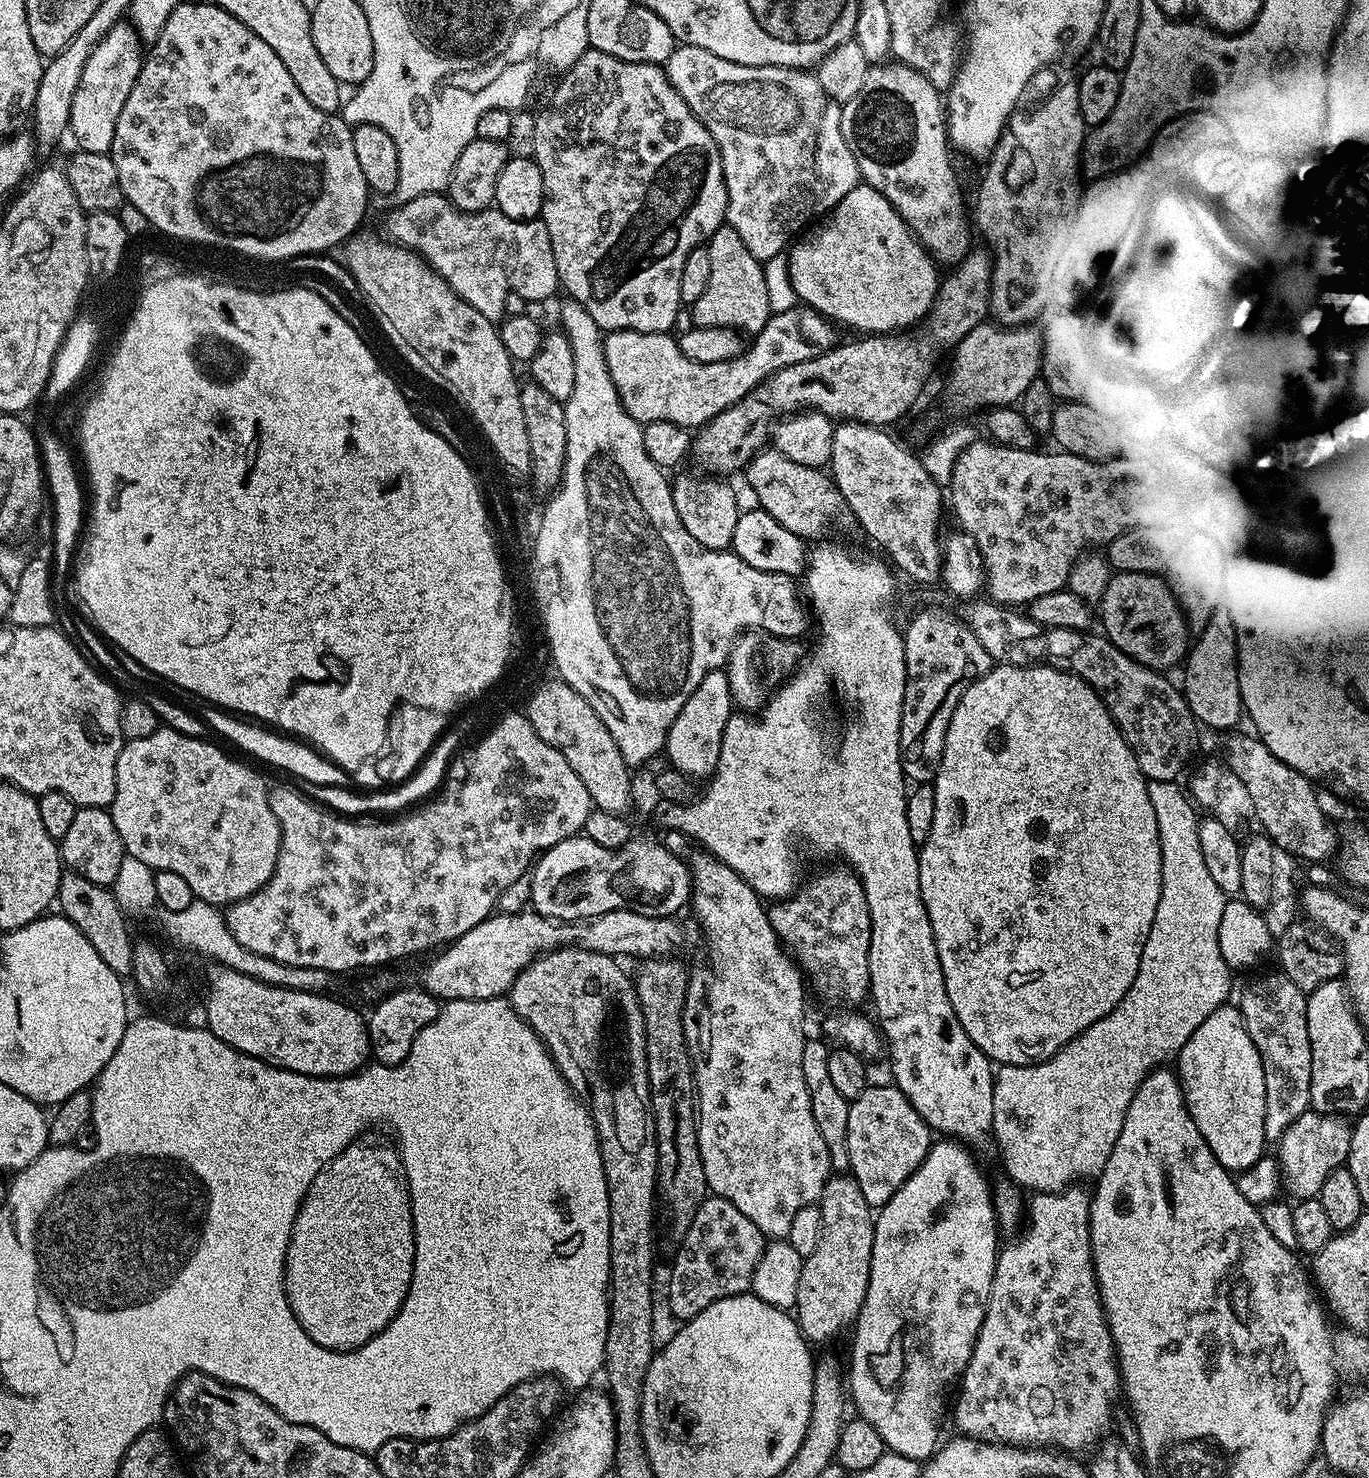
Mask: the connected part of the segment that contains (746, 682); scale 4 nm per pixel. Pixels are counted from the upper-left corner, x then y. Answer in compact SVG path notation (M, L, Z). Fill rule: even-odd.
M759 630L743 633L728 654L726 671L733 705L740 710L759 710L773 692L796 671L801 663L800 648L795 639L770 636Z

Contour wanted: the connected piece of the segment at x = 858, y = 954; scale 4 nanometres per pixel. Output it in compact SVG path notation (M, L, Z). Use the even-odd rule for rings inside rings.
M847 866L828 868L817 874L813 880L805 879L791 898L773 903L768 908L768 917L774 926L781 945L798 961L807 979L816 987L816 992L824 1000L840 1006L860 1006L869 995L870 966L870 910L866 902L864 887L860 877Z

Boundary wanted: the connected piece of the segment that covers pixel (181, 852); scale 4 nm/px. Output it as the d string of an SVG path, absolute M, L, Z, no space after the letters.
M161 726L156 729L154 734L150 734L150 738L138 738L137 740L130 740L125 743L123 750L118 754L118 766L116 767L116 789L114 790L114 798L110 805L110 811L112 814L112 821L114 826L118 830L118 838L122 838L122 846L124 847L127 855L138 858L138 862L146 862L146 866L150 866L156 872L169 872L170 874L179 874L182 879L190 885L193 897L197 900L204 900L207 904L214 904L217 906L227 906L238 902L242 898L246 898L250 894L254 894L262 886L266 886L268 879L276 872L276 863L278 862L278 850L280 849L280 827L278 826L278 818L274 818L274 810L270 810L270 798L268 793L270 791L269 785L264 785L264 780L255 772L252 768L247 768L244 764L239 764L232 756L227 756L222 749L216 744L207 744L207 739L199 736L188 736L185 732L175 732L173 728L167 726Z

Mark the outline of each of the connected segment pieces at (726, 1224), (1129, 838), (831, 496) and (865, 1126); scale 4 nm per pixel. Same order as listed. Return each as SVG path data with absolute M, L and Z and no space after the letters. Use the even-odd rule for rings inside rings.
M709 1195L698 1206L698 1214L694 1214L694 1222L686 1230L686 1234L678 1241L680 1248L672 1260L672 1273L668 1276L668 1308L677 1316L677 1321L693 1320L706 1306L718 1302L722 1298L745 1295L751 1289L752 1275L758 1266L758 1258L762 1258L766 1237L763 1232L734 1206L734 1202L726 1202L726 1198Z
M1047 663L1029 664L1027 668L1022 666L1010 666L1009 664L996 664L982 678L974 681L962 694L954 714L950 718L950 726L946 730L946 742L942 750L940 765L936 767L934 781L934 826L930 826L930 838L919 849L920 865L918 866L918 882L922 902L926 906L926 914L930 918L930 926L934 934L934 942L938 950L938 962L942 966L942 974L946 982L946 994L950 998L950 1006L954 1006L954 1014L958 1022L962 1022L962 1030L988 1055L988 1059L997 1065L1006 1064L1037 1064L1040 1060L1049 1060L1058 1050L1067 1046L1075 1036L1080 1036L1098 1018L1110 1014L1118 1002L1130 990L1130 982L1134 982L1134 974L1138 974L1138 962L1142 958L1142 946L1146 946L1146 938L1150 934L1150 926L1154 926L1154 910L1158 910L1158 898L1162 894L1162 850L1158 842L1158 818L1154 818L1154 805L1150 802L1148 793L1148 780L1145 779L1142 770L1139 769L1135 754L1125 742L1122 734L1112 721L1110 713L1095 690L1074 676L1071 672L1063 672L1060 669L1049 668Z
M768 446L757 452L753 460L749 460L746 475L748 484L756 495L755 503L766 514L770 514L774 522L786 526L790 534L799 536L805 542L816 542L827 537L824 535L831 528L837 528L840 532L854 528L854 517L848 509L848 503L842 498L838 486L827 471L798 466L798 462L790 462L786 454Z
M895 1083L867 1086L859 1096L850 1101L850 1119L846 1121L846 1150L848 1172L858 1182L862 1198L874 1210L883 1208L910 1174L922 1166L926 1154L934 1143L933 1129L914 1110L910 1098L902 1094Z

